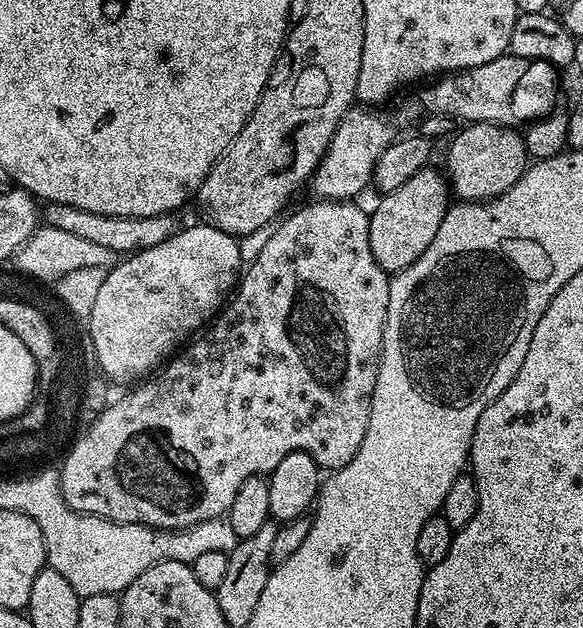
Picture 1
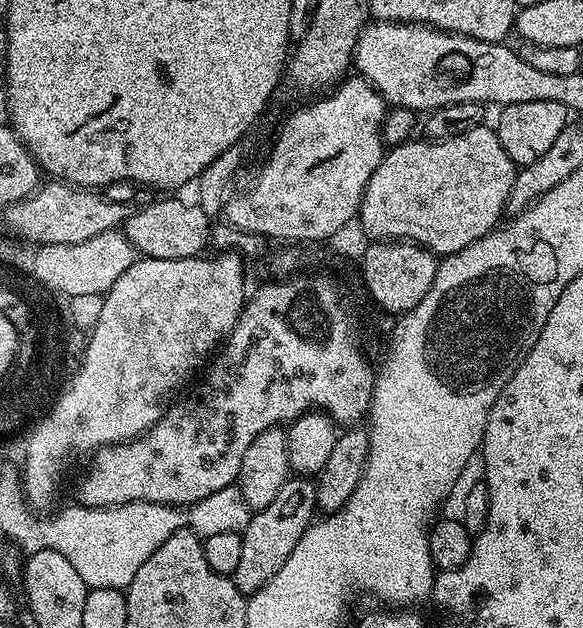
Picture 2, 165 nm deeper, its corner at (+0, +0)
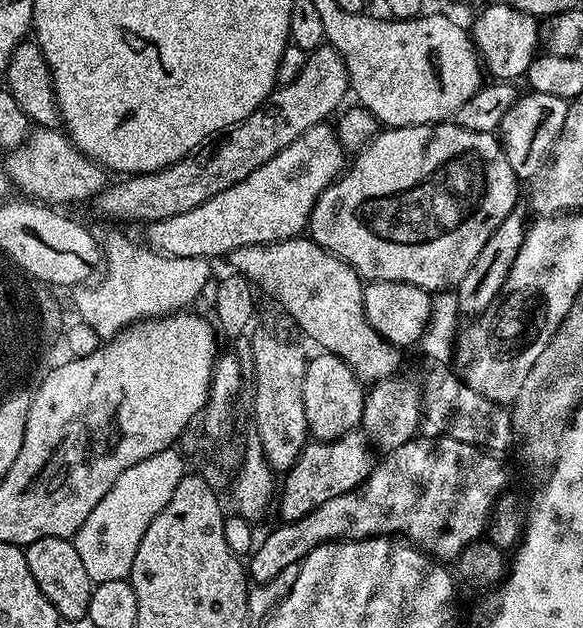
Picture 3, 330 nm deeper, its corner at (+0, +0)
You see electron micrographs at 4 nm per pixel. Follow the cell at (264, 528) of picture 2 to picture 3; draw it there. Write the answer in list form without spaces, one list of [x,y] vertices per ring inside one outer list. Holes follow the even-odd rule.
[[[357,430],[339,436],[337,440],[312,440],[304,445],[294,466],[283,473],[284,485],[278,488],[281,521],[297,520],[310,514],[322,502],[354,490],[372,472],[374,463],[373,445],[363,431]]]

